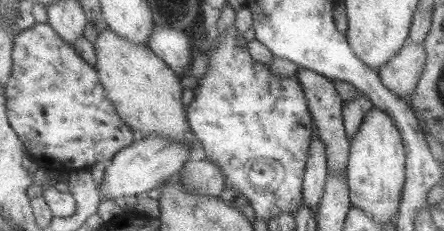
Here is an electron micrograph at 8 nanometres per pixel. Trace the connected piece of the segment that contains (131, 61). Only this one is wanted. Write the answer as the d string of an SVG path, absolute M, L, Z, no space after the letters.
M112 28L109 30L101 30L101 32L99 32L96 46L97 54L100 59L98 69L100 70L100 75L104 85L108 87L108 97L116 103L117 108L120 111L121 118L123 118L129 126L132 126L133 130L141 132L144 135L144 138L147 137L147 135L157 135L166 136L167 138L172 138L173 140L180 140L180 142L193 141L191 140L192 124L189 118L189 108L185 107L185 100L183 100L183 94L185 94L186 86L183 86L183 82L181 82L182 76L176 70L173 70L173 67L169 66L168 62L165 62L161 56L157 55L151 46L147 47L147 45L139 45L137 42L131 42L129 39L123 38L120 34L117 34L117 31Z

